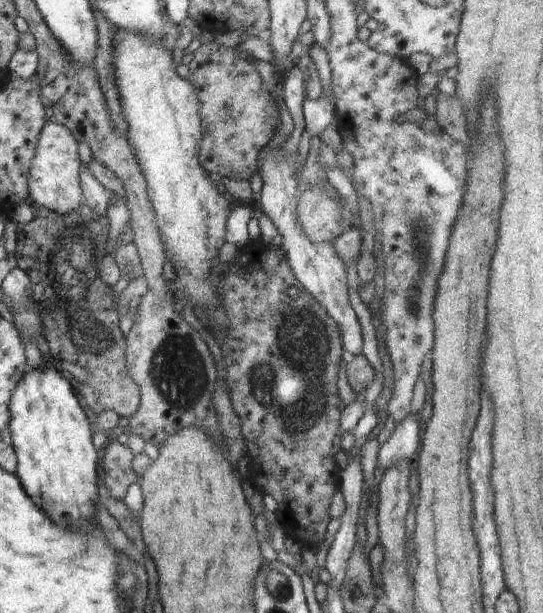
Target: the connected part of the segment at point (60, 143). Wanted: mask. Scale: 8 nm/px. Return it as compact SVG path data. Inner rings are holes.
M46 123L43 126L28 179L29 201L35 208L43 206L58 214L69 214L77 211L84 204L80 185L82 163L77 146L78 142L69 132L68 127L54 123Z

